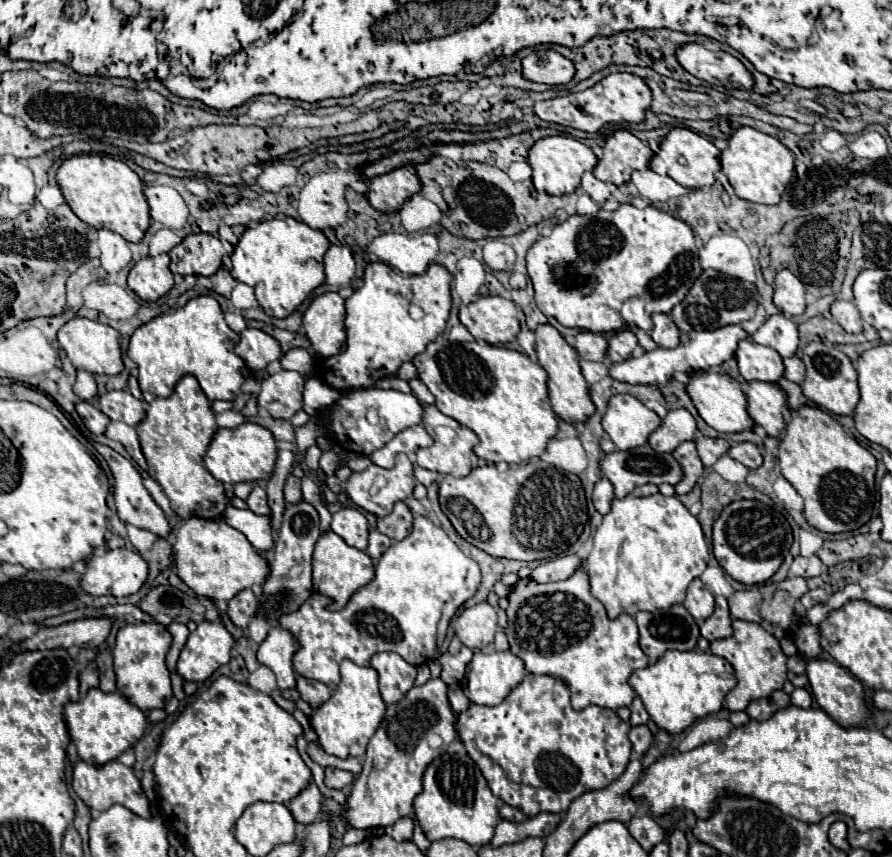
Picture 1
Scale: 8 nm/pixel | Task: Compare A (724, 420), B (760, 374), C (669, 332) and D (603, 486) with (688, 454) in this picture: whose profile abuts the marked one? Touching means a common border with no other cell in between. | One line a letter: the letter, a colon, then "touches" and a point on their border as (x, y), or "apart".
A: apart
B: apart
C: apart
D: apart

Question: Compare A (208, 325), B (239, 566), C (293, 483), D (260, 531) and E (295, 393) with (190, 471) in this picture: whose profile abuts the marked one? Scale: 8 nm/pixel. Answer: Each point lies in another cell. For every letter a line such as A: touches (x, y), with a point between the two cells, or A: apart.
A: touches (196, 381)
B: touches (203, 517)
C: apart
D: touches (224, 510)
E: apart

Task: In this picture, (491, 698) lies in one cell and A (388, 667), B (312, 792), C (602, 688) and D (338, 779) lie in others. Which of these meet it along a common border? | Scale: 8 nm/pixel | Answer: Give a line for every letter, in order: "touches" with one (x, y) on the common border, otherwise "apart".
A: apart
B: apart
C: touches (520, 659)
D: apart

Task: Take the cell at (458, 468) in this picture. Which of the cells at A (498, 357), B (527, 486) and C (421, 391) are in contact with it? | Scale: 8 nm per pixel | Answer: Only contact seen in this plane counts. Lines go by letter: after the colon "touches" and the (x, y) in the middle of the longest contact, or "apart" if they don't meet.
A: touches (462, 425)
B: touches (458, 477)
C: touches (427, 403)

